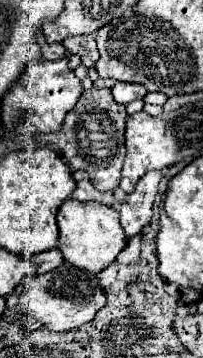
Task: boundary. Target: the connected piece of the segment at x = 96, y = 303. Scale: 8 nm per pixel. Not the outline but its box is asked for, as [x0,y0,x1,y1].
[21,263,107,331]

